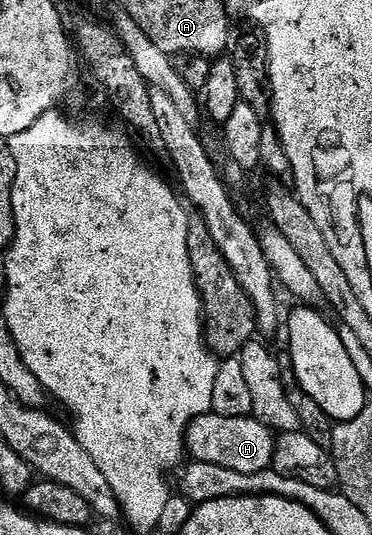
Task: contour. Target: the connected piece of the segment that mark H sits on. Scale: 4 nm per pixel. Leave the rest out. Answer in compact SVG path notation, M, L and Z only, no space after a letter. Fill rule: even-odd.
M207 413L194 418L185 430L185 449L195 462L219 464L219 468L231 468L231 472L263 472L273 464L274 431L264 426L259 419L232 418Z

